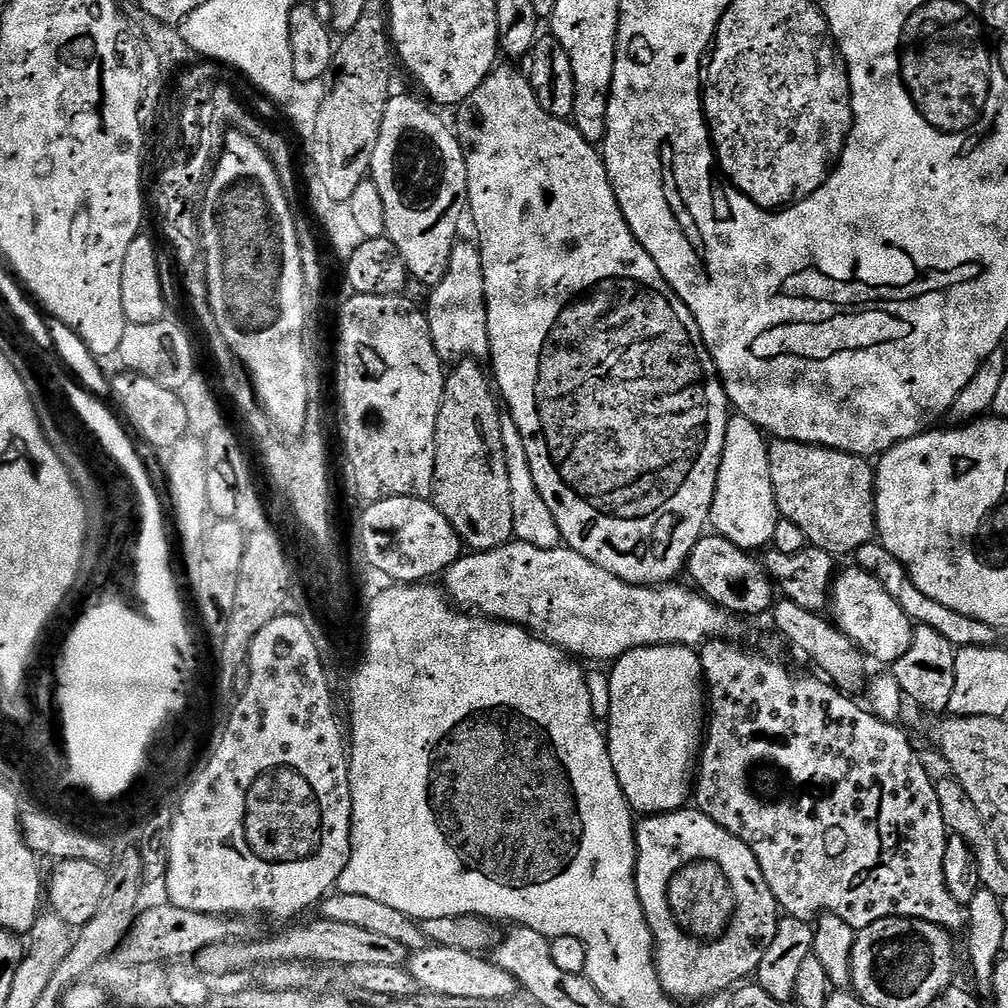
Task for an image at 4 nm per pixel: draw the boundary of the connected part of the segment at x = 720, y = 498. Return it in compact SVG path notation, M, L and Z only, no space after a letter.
M736 414L729 419L710 524L715 535L745 550L767 549L782 519L774 498L774 486L770 482L768 446L765 433L750 422L750 418Z

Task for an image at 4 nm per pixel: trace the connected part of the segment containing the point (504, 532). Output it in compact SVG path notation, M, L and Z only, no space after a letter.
M476 358L461 360L453 367L456 368L453 372L451 369L447 373L442 406L438 410L436 465L430 499L446 518L446 522L454 526L461 545L468 547L469 544L472 552L489 552L513 539L514 502L510 499L510 470L502 438L502 408L493 381L488 372L484 373L480 364L483 363Z

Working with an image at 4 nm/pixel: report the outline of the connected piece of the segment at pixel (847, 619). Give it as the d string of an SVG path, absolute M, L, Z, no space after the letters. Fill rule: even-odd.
M849 566L835 577L830 593L830 616L837 628L860 647L865 656L893 666L910 650L914 625L911 618L886 594L882 582L860 568Z

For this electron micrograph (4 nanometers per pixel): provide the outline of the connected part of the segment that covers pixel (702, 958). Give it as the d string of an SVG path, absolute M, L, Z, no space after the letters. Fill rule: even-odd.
M685 806L679 812L668 812L665 816L650 816L641 819L636 826L636 850L636 889L646 914L646 922L652 931L652 940L656 943L656 969L660 975L660 984L664 988L664 993L677 1002L683 1002L683 1000L703 1002L719 997L724 994L727 988L735 989L741 982L747 981L757 971L763 956L770 948L771 942L774 941L782 917L778 911L774 894L770 890L770 886L766 886L766 878L762 874L750 846L746 846L746 842L734 838L734 834L730 834L730 830L718 826L718 822L710 819L705 812L692 806Z

